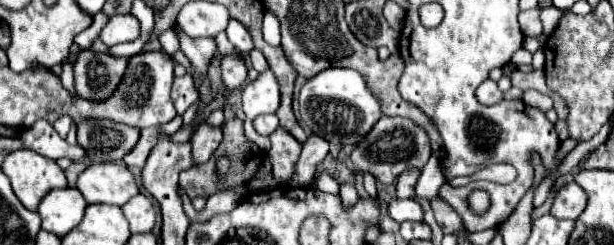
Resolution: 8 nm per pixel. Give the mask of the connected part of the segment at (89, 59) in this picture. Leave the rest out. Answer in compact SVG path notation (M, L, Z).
M82 50L74 62L76 90L82 98L92 102L102 102L116 92L122 76L126 72L126 58L110 58L110 54L96 54L92 50Z

